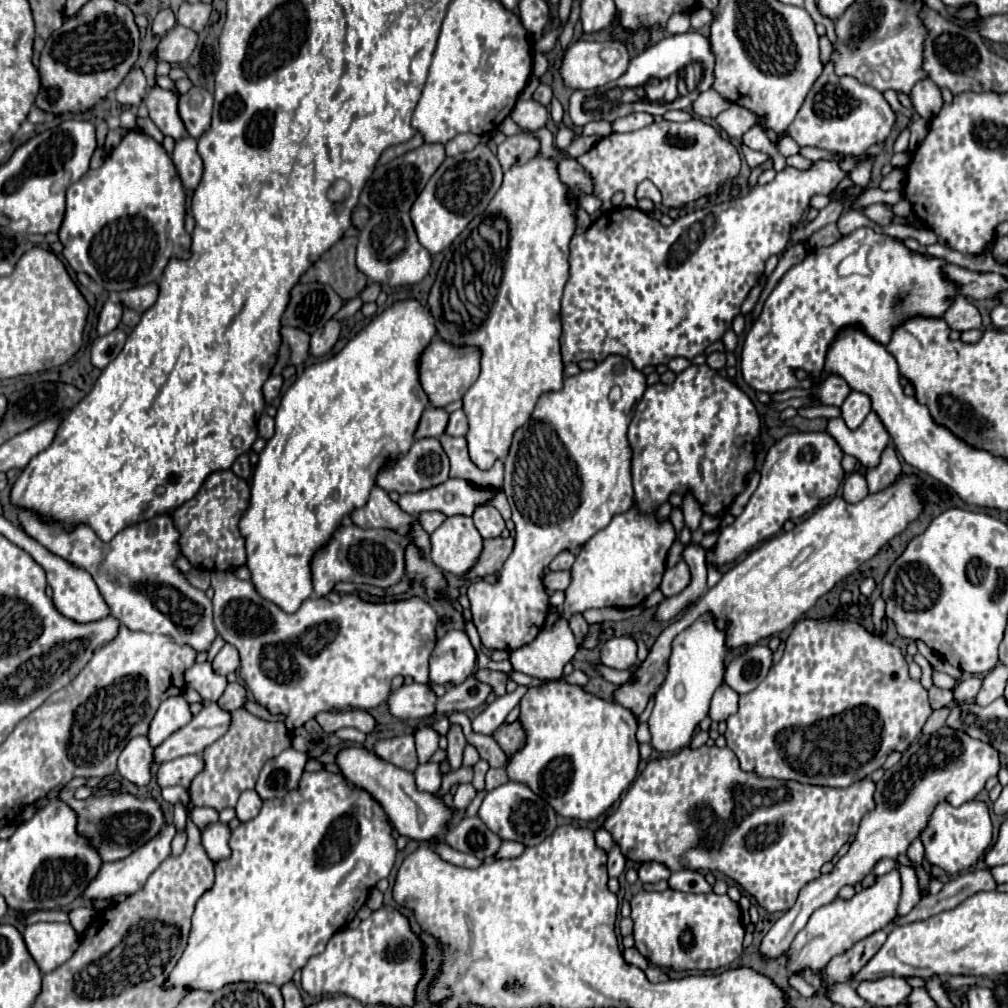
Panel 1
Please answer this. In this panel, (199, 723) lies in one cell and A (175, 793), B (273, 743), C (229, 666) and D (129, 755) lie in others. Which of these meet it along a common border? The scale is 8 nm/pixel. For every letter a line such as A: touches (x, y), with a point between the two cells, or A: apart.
A: apart
B: touches (218, 737)
C: apart
D: touches (152, 755)

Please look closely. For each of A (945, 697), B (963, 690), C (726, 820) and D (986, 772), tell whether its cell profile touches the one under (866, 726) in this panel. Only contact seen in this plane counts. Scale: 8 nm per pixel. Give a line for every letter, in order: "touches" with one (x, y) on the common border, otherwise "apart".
A: touches (928, 701)
B: apart
C: touches (790, 779)
D: touches (911, 743)

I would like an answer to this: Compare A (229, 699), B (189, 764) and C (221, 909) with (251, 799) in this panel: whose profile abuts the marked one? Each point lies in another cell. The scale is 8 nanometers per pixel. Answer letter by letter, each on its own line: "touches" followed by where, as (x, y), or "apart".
A: apart
B: apart
C: touches (256, 815)

